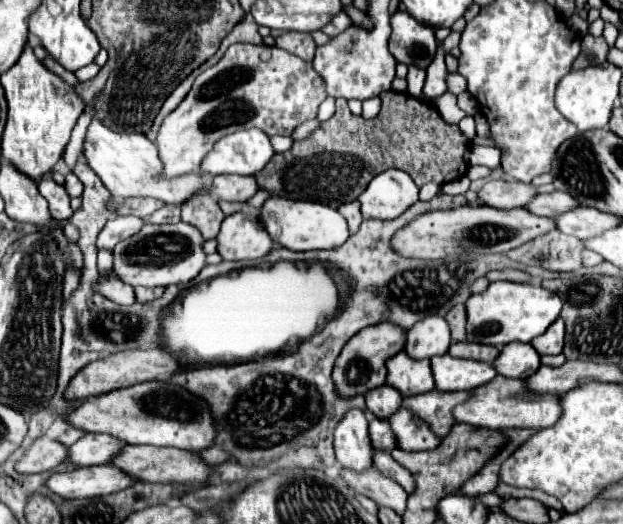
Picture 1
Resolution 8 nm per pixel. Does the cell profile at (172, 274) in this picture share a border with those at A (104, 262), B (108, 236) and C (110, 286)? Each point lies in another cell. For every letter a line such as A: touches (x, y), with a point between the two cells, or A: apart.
A: touches (112, 261)
B: touches (128, 236)
C: touches (122, 280)

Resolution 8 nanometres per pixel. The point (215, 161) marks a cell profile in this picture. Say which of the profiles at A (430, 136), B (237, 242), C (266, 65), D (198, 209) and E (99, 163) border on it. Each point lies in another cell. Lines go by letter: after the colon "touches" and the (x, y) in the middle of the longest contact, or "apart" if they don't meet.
A: touches (265, 165)
B: apart
C: touches (233, 133)
D: apart
E: touches (206, 172)

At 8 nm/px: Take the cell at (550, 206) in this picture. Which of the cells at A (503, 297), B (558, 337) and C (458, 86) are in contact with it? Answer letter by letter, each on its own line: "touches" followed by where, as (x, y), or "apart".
A: apart
B: apart
C: apart

